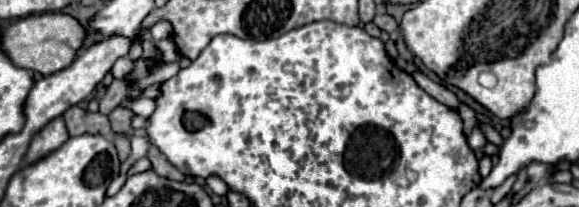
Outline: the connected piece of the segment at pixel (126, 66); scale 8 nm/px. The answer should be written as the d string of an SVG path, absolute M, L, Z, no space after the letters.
M121 57L121 59L117 59L117 63L113 65L113 77L115 79L125 79L131 71L133 71L133 67L135 67L135 61L133 59L129 59L129 57Z

